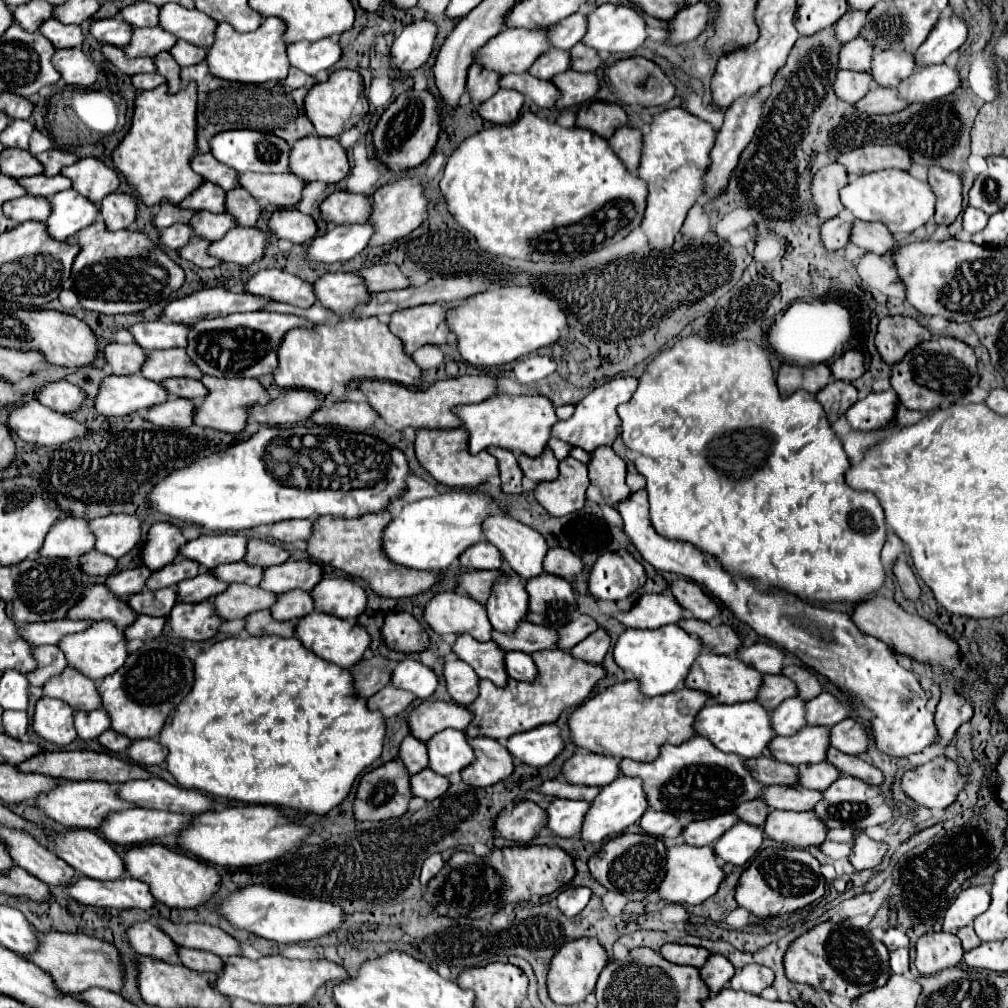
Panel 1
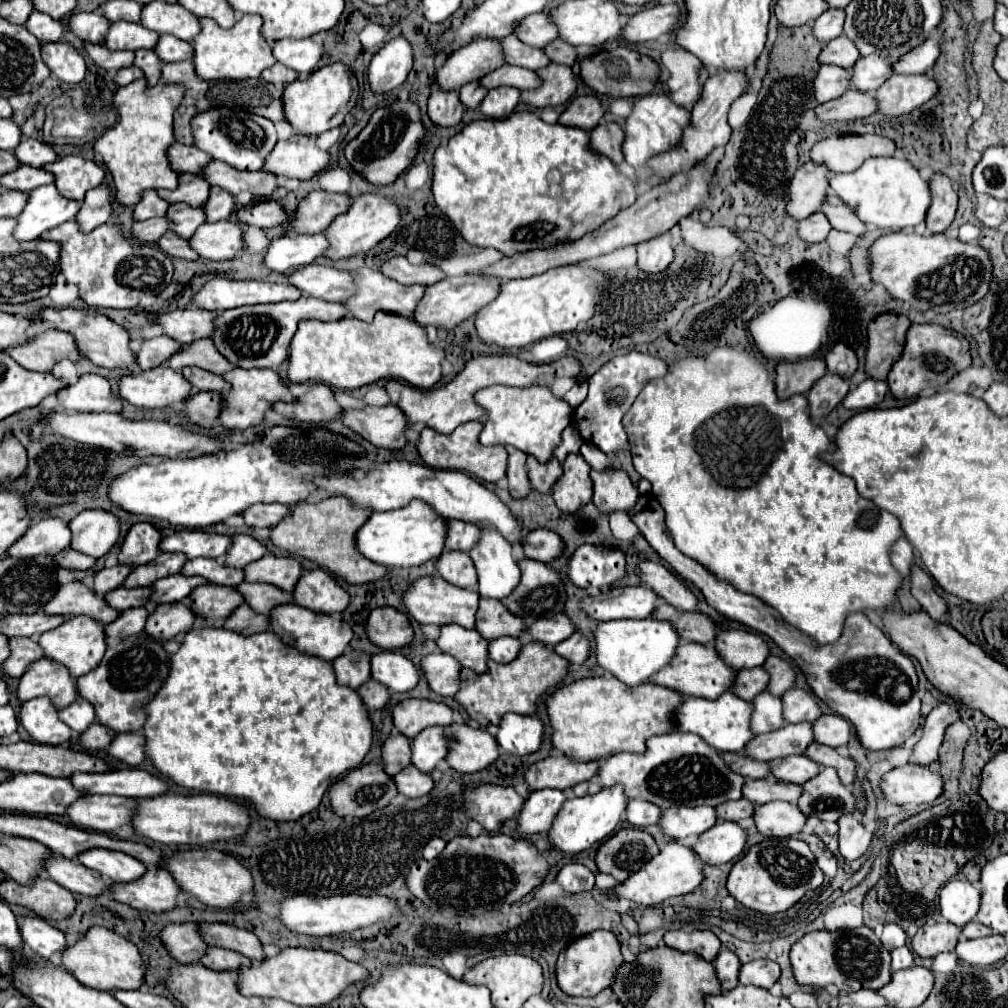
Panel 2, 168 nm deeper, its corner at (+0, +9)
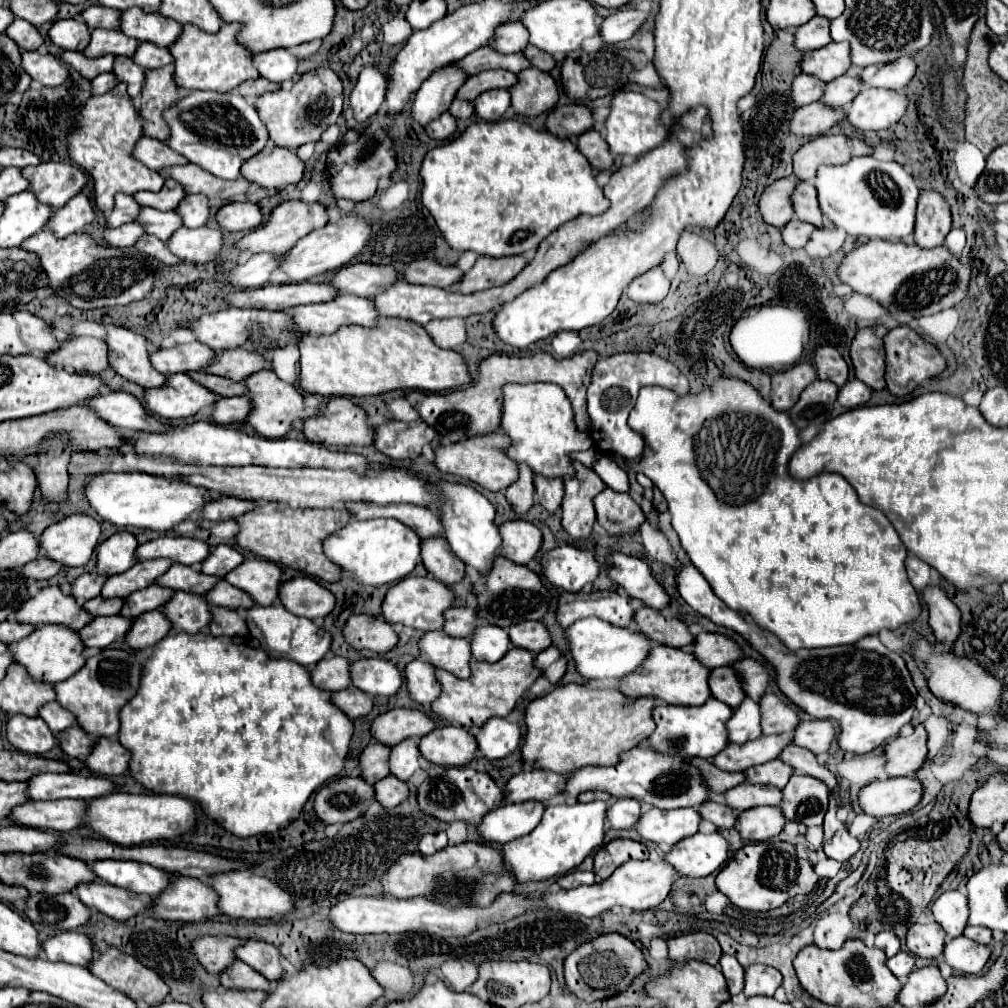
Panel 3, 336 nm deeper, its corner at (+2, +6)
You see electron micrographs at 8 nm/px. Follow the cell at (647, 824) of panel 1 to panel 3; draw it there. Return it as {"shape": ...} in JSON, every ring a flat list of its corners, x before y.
{"shape":[[618,798,606,810,610,828,632,828,636,824,636,818,640,818,640,814,642,814,640,804,638,800,632,798]]}

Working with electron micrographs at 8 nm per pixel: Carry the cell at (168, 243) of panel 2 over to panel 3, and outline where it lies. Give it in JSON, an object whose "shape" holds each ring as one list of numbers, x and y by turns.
{"shape":[[144,234,144,238,138,238,138,242,134,244,134,248,136,248,140,254,152,256,152,258,156,258,156,260,168,264,168,266,180,262,180,260,168,250,168,246,166,246,162,240,152,238,152,236,148,236,148,234]]}

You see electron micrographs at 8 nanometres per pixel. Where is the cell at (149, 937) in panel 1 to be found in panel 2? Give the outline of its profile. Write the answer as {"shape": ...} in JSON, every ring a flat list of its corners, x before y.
{"shape":[[166,923,160,933,162,945,178,963,198,963,198,955,206,951,196,923]]}

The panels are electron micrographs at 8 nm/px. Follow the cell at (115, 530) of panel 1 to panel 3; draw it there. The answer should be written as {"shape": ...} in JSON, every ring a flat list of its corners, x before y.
{"shape":[[72,514,40,534,40,550,62,566,84,566,98,546,100,524,86,514]]}

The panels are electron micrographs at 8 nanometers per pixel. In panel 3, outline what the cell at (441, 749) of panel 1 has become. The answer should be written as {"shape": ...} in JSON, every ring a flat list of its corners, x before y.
{"shape":[[404,740,396,746,392,746,390,750,390,758,388,758,388,766,390,766,390,774,396,776,398,780,408,780,418,768,418,740]]}

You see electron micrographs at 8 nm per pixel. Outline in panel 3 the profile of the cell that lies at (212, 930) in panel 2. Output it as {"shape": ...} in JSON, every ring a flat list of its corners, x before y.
{"shape":[[248,940,244,946,236,950,236,956,266,976,270,982,278,982,284,976,284,968,280,964,280,950,268,942]]}

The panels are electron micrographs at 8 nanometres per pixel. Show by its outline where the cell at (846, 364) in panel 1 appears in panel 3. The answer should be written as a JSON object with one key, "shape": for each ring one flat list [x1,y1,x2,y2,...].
{"shape":[[820,346,814,354,814,366,820,380,830,380,836,386,848,380,848,366,834,346]]}

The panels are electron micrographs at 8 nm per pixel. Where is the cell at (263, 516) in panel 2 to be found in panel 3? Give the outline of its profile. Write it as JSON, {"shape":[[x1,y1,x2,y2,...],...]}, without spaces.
{"shape":[[220,496,220,498,214,498,214,500,208,500,204,506,202,506,202,516,206,520,228,520,228,518,238,518,240,514,252,510,256,504,248,502,248,500,240,500,240,498,234,498,234,496]]}

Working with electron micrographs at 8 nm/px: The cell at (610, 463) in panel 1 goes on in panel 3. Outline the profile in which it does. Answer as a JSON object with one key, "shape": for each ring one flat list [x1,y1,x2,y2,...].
{"shape":[[610,488,594,498,594,506,598,514,598,524,610,536,634,534,646,520,640,506,628,494,620,494]]}

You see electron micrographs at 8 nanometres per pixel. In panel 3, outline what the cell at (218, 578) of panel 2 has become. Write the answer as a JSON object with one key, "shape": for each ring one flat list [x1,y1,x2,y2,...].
{"shape":[[172,564,154,584,170,588,170,590,184,590,190,594,204,596,208,590,212,590,212,586,216,582,218,582,216,576,206,576,194,568,188,568,182,564]]}

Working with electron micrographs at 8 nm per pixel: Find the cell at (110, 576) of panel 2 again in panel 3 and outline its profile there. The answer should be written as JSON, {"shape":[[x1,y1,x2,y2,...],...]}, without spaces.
{"shape":[[88,572,88,574,82,574,80,578,76,578,70,586,70,596,74,596,78,602,84,602,84,600,90,600,90,598,96,598,102,590,106,582,106,576,102,574,96,574,96,572]]}

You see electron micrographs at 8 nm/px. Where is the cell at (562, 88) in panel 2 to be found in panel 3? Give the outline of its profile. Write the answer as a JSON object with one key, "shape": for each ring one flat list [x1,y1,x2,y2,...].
{"shape":[[526,68,516,74,518,82,510,88,512,108,520,116,534,118,554,108,558,102,558,88,556,82,542,70]]}

